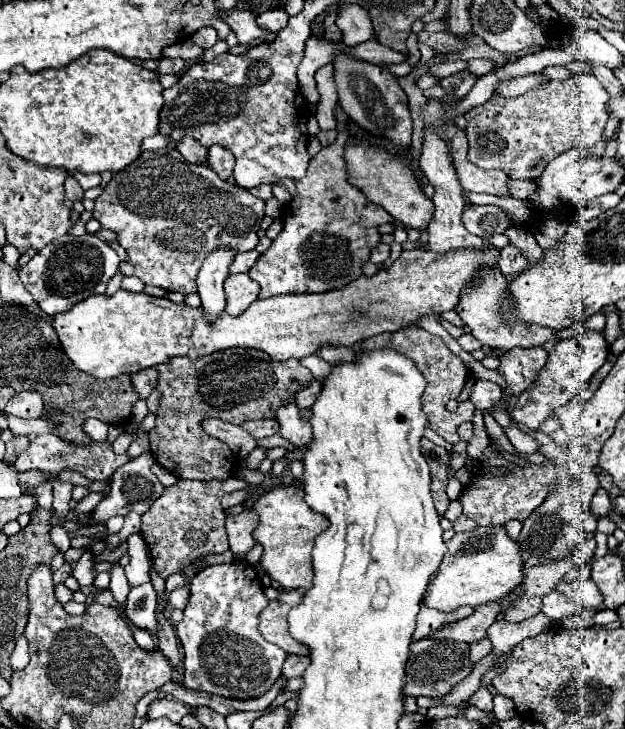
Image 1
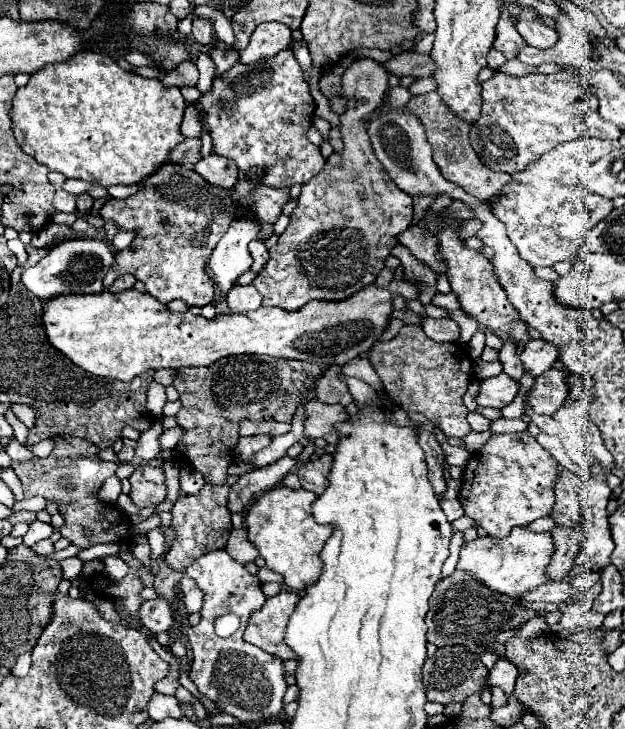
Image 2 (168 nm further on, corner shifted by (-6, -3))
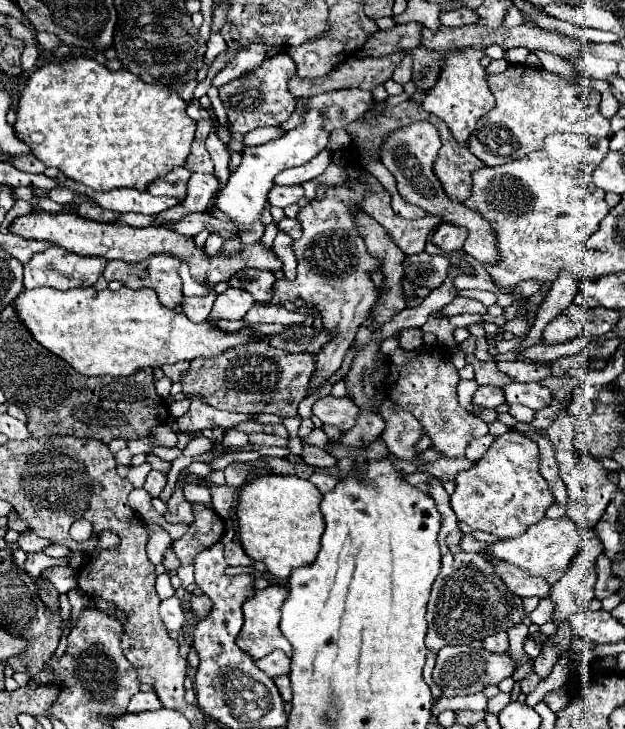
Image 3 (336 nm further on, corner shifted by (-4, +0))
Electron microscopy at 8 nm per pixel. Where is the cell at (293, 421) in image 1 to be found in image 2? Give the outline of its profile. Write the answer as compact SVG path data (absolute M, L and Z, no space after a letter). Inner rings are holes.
M312 400L306 406L306 436L326 438L330 444L338 444L340 434L336 430L338 422L346 420L346 408L342 404L324 404Z

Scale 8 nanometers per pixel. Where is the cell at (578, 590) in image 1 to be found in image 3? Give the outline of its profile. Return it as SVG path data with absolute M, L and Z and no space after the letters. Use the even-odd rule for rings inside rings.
M492 561L490 563L494 565L494 571L496 575L506 583L506 587L516 593L518 597L538 597L538 599L544 599L550 595L550 585L548 581L544 581L542 577L534 577L534 575L528 575L524 569L516 569L514 565L508 565L508 563L502 563L502 561Z

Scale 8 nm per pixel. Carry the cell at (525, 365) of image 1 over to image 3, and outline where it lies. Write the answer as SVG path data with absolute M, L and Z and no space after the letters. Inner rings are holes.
M558 315L554 321L550 321L546 325L544 335L542 335L542 343L544 345L560 345L560 343L574 339L576 335L578 335L578 331L576 331L574 321L566 315Z

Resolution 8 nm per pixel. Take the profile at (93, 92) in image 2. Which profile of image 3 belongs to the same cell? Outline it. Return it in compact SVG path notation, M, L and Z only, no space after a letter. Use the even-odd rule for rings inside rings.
M86 55L52 61L36 69L22 89L16 111L16 137L32 149L32 155L46 167L58 167L68 179L94 191L112 191L118 187L146 191L150 181L184 165L196 131L194 121L186 113L186 101L176 91L144 83L140 77L128 73L128 69L110 71Z

